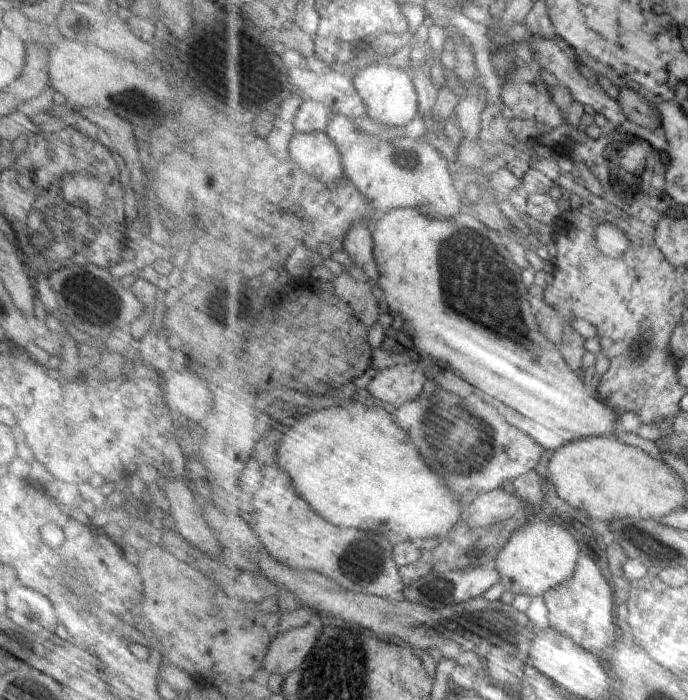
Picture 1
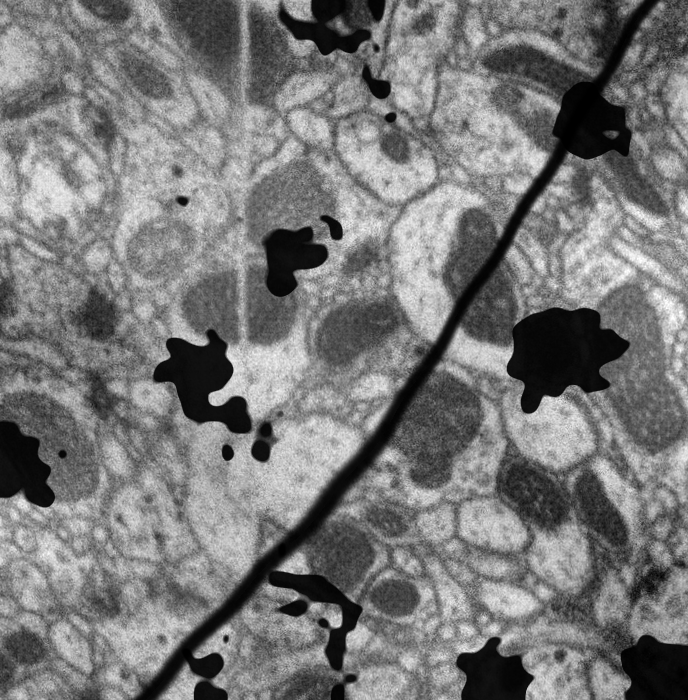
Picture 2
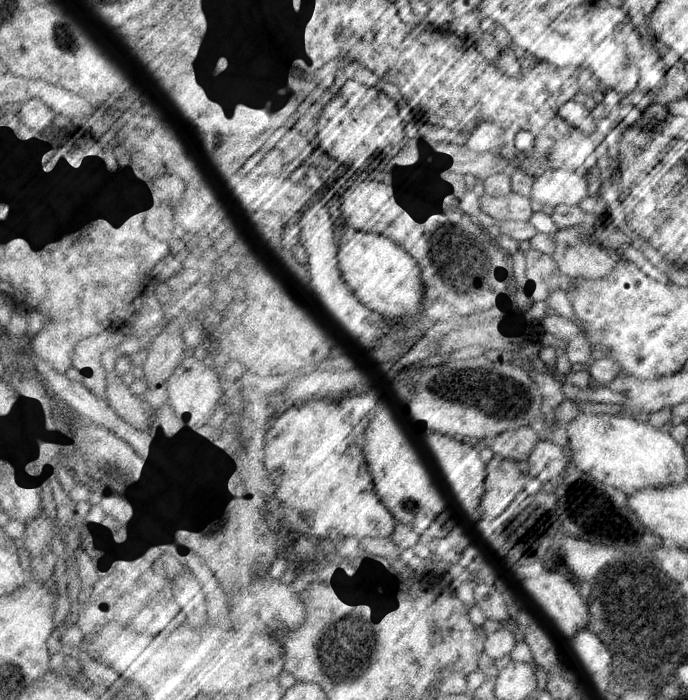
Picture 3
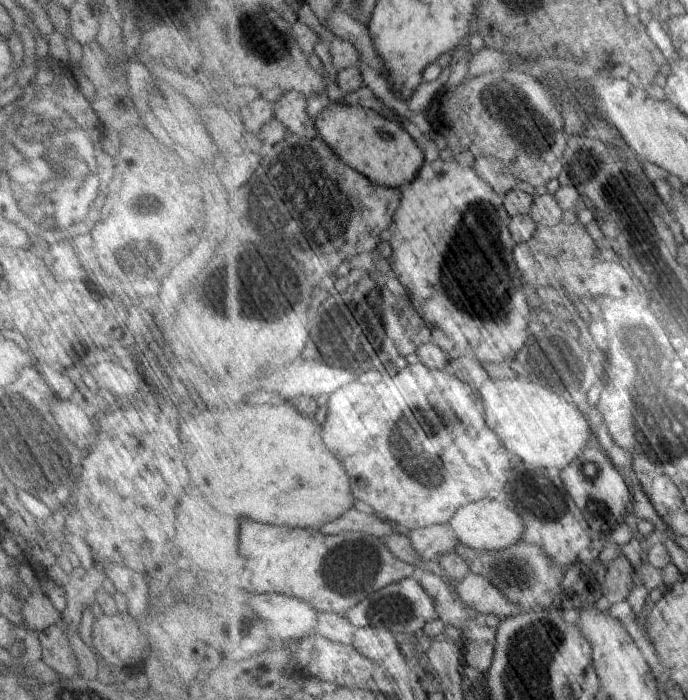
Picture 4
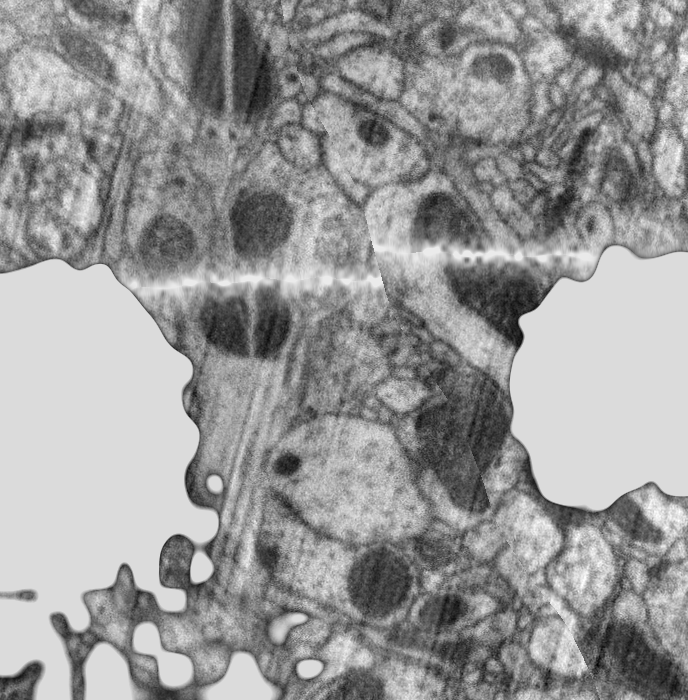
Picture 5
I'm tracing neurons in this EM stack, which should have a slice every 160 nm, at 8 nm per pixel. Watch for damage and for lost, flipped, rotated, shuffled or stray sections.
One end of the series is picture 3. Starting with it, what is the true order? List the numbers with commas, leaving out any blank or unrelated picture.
3, 1, 5, 2, 4

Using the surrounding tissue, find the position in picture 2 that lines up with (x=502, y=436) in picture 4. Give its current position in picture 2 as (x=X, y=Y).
(x=488, y=426)

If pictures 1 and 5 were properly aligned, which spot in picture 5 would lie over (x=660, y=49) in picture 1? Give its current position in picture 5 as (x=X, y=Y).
(x=642, y=34)

